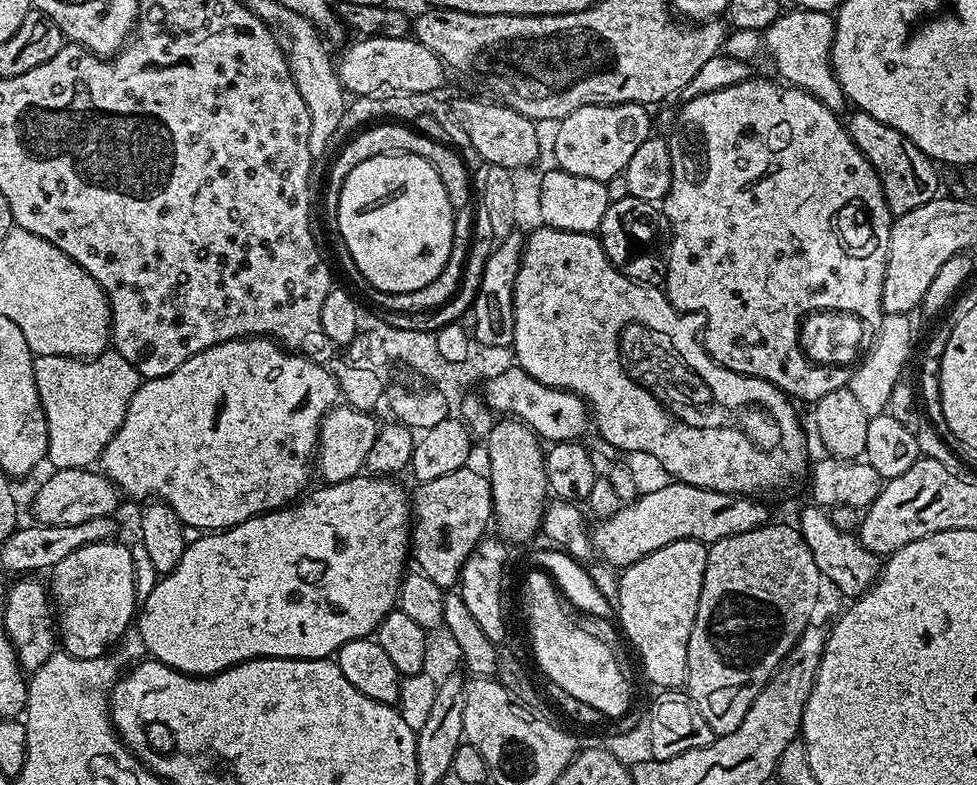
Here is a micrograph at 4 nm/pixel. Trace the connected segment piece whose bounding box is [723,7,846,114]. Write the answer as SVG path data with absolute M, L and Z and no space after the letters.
M797 7L796 12L785 11L776 17L774 23L761 33L754 30L733 31L724 41L723 51L736 60L752 60L764 39L764 52L776 67L775 75L793 88L801 88L822 102L830 111L840 114L846 108L846 97L842 86L832 70L832 43L836 33L836 22L832 12L815 12L809 8Z

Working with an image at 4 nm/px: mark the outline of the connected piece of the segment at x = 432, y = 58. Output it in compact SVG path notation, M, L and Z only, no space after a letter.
M365 36L357 39L357 44L352 44L341 56L338 56L336 75L345 86L345 89L353 97L357 96L379 96L384 93L395 94L397 92L426 92L435 93L435 88L444 84L446 69L444 64L426 46L422 46L416 39L403 36L402 38L378 38L377 36Z

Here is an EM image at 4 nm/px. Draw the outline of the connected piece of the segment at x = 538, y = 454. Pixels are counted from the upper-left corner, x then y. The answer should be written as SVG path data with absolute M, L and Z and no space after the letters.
M515 418L497 419L486 434L487 440L486 475L490 489L490 512L495 527L496 524L500 527L499 535L505 541L528 540L535 532L541 531L546 501L550 496L542 441L532 429Z

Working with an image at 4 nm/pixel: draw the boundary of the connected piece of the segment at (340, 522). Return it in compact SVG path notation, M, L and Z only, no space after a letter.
M375 474L351 476L350 479L337 484L324 484L317 492L309 491L303 499L291 506L269 510L261 516L252 516L233 528L201 535L204 537L194 541L193 544L191 541L185 547L182 562L178 562L174 570L163 573L157 579L160 581L149 590L148 597L145 600L143 597L142 607L134 620L134 627L142 634L145 653L151 659L160 660L166 666L184 672L187 676L210 677L227 668L233 668L235 664L240 664L244 660L257 658L323 660L339 652L340 647L346 642L371 637L382 622L382 618L386 618L386 614L397 607L396 595L400 593L400 582L406 575L404 559L407 561L410 556L412 522L410 496L407 491L404 493L403 486L395 484L396 482L395 479Z

